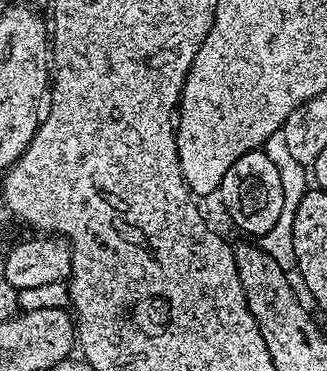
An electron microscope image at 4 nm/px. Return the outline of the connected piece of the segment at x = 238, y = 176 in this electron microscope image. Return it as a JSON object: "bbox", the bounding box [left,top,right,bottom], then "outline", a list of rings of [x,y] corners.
{"bbox":[220,149,284,238],"outline":[[[263,149],[248,151],[238,158],[220,183],[221,200],[231,222],[242,232],[259,238],[274,228],[283,210],[284,192],[278,168],[268,160]]]}

